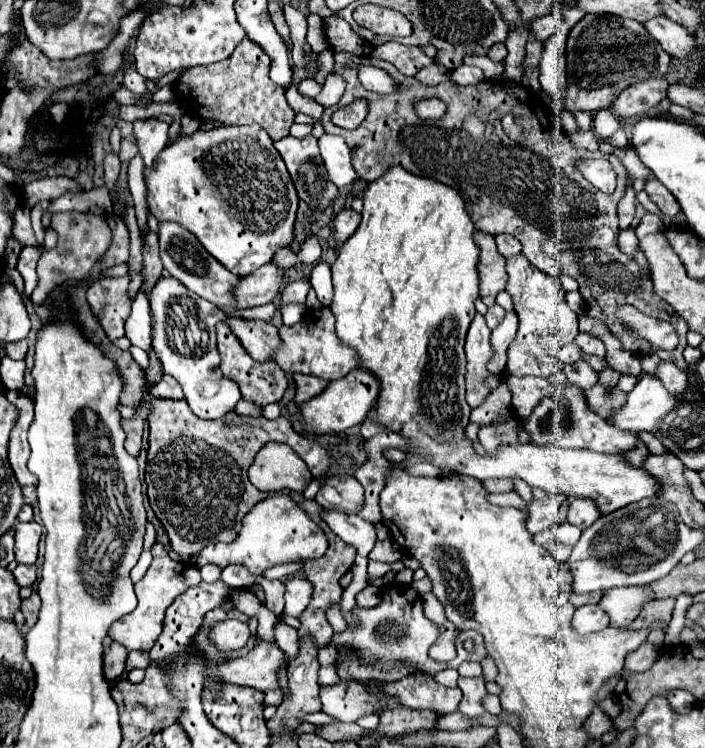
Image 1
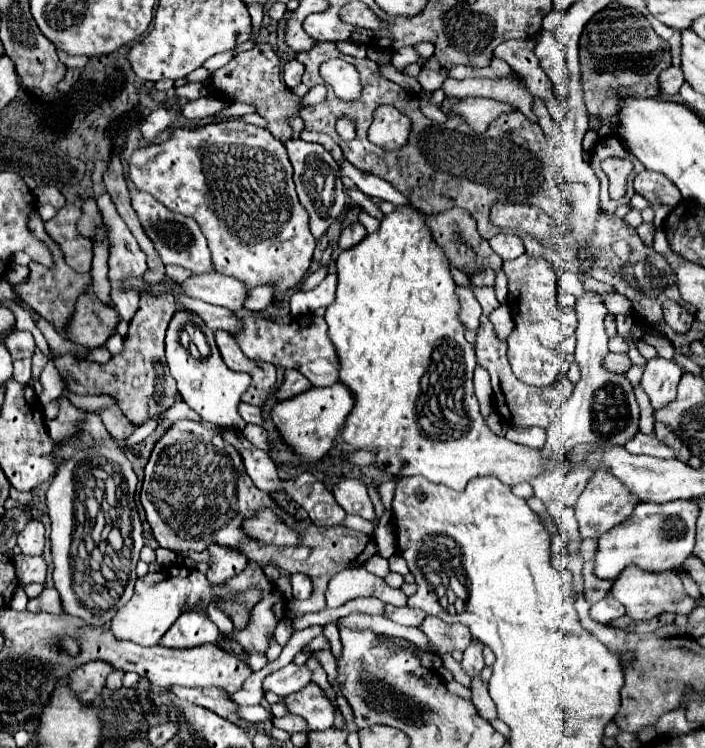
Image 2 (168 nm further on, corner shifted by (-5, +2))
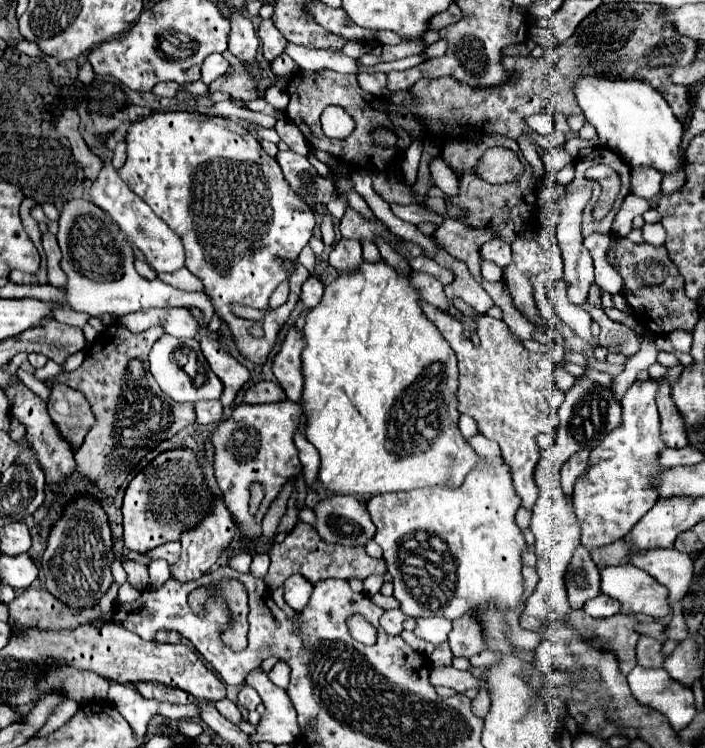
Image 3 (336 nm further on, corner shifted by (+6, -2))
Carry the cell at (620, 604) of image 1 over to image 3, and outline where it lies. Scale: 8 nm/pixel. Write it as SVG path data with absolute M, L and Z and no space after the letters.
M631 563L601 569L601 593L621 603L621 613L643 613L661 619L669 613L667 589Z

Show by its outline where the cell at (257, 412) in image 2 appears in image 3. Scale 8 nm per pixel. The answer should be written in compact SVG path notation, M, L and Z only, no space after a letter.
M199 401L195 403L197 411L197 423L209 425L209 423L219 423L223 417L223 407L219 401Z

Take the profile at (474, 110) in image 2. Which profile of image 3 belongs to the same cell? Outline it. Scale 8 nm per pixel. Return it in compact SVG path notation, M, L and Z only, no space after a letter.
M537 113L537 115L531 115L525 119L527 125L541 133L541 135L551 135L553 133L553 115L551 113Z

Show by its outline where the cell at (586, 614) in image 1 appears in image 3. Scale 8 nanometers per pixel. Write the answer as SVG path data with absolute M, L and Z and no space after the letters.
M603 593L589 599L585 605L583 605L583 611L591 617L611 617L611 615L617 615L619 613L619 605L617 601L613 601L613 597L605 597Z

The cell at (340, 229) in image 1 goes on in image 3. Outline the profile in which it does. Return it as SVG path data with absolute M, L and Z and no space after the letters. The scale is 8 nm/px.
M339 239L339 243L333 245L329 255L329 265L339 273L355 273L361 263L363 263L363 257L361 257L359 241Z

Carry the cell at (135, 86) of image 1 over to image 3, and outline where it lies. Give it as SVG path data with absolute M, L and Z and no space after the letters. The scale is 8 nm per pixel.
M159 83L153 87L153 93L159 97L173 97L179 91L177 83Z

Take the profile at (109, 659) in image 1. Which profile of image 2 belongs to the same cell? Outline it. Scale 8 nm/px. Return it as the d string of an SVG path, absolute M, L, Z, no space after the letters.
M90 661L72 673L72 687L80 693L80 699L84 703L92 703L102 697L102 691L106 689L106 677L112 671L112 665L106 661Z

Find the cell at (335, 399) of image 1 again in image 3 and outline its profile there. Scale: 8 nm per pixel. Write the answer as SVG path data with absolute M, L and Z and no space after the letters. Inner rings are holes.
M281 401L269 405L237 405L231 417L219 423L213 433L215 447L215 479L223 493L225 505L237 523L239 535L257 539L261 535L261 521L279 497L283 485L301 473L301 463L297 457L297 447L293 443L293 433L305 421L303 409L295 401ZM259 481L265 489L265 499L255 517L249 515L249 483Z

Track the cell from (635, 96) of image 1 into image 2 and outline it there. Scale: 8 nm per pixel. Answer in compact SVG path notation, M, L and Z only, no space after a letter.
M668 67L668 69L664 69L664 71L660 73L660 77L658 77L658 85L660 85L658 97L662 97L662 99L674 97L674 95L678 93L678 89L680 89L682 83L684 83L682 69L678 69L678 67Z

